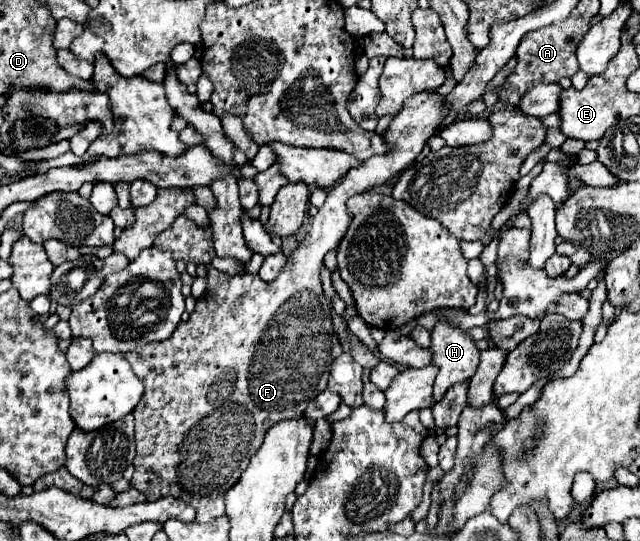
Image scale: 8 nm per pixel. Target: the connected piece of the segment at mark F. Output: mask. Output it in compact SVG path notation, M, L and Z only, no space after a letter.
M433 91L407 99L403 111L393 117L385 133L385 141L395 145L395 149L363 161L361 167L351 169L341 183L331 187L325 205L313 217L309 233L299 243L295 255L287 261L287 267L279 279L265 283L259 275L227 275L207 267L207 289L203 297L197 299L197 307L189 321L179 325L167 343L149 343L143 347L143 351L125 355L135 375L139 375L145 385L143 399L133 409L137 457L133 461L135 473L131 487L139 489L147 501L173 495L175 499L191 503L197 509L199 523L217 519L217 515L223 515L223 493L239 481L241 473L249 465L251 455L263 443L267 429L279 421L305 415L309 401L313 401L315 395L327 387L329 365L343 349L333 331L329 301L323 295L319 271L325 253L339 245L351 223L345 203L349 197L363 193L373 185L385 183L393 175L407 169L423 151L425 141L443 123L447 113L445 97Z

